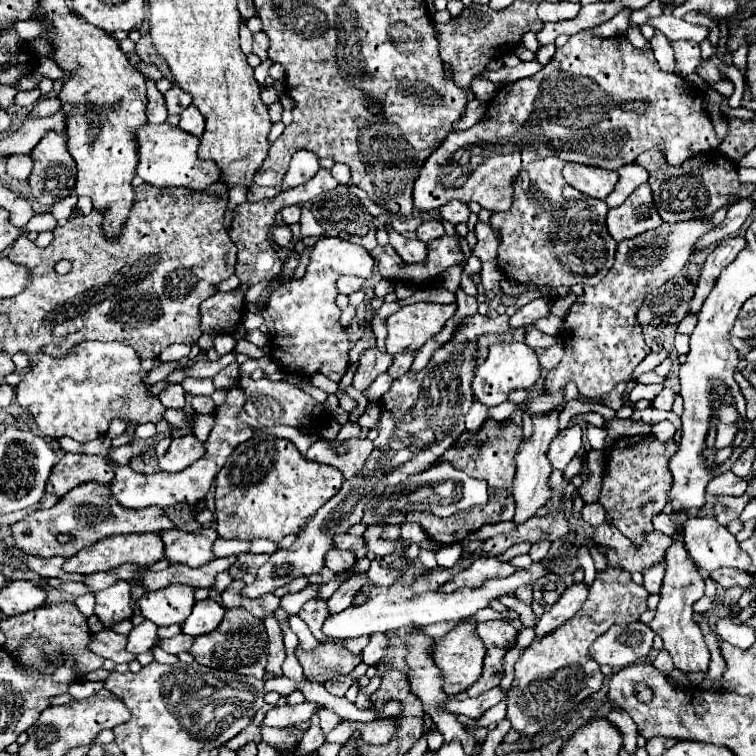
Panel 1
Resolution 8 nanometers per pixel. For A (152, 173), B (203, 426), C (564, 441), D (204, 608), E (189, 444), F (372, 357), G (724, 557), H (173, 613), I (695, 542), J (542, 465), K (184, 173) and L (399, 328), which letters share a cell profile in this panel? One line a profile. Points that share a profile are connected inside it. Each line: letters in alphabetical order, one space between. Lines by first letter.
A K
B
C
D
E
F
G I
H
J
L

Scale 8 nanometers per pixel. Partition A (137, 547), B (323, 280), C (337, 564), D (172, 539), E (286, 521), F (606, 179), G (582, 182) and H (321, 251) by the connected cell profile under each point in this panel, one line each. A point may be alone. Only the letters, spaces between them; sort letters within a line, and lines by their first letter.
A
B H
C
D
E
F G

